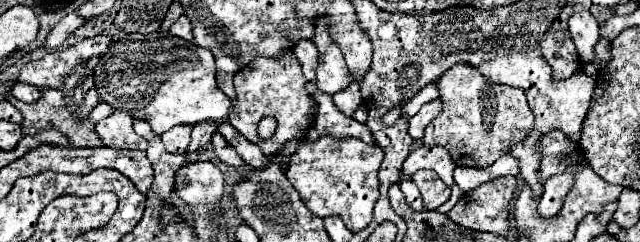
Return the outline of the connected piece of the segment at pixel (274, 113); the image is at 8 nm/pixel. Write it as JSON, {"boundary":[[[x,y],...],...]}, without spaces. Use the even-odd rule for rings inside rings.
{"boundary":[[[285,54],[285,58],[279,58],[279,60],[263,58],[263,56],[255,58],[249,66],[243,68],[241,74],[235,76],[235,90],[237,90],[237,100],[227,114],[227,122],[235,130],[239,130],[247,140],[259,144],[267,156],[277,154],[283,148],[283,144],[293,138],[305,140],[309,128],[313,126],[315,104],[307,94],[301,64],[297,62],[295,54]],[[267,116],[277,120],[277,130],[275,130],[275,136],[271,136],[269,140],[263,140],[257,136],[257,124],[261,122],[261,118],[267,118]]]}

